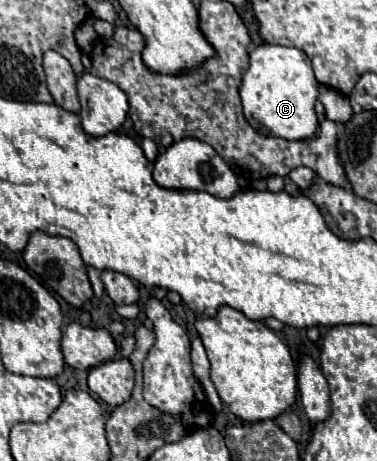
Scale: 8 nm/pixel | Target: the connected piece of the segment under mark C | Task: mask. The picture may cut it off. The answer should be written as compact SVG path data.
M259 45L249 53L249 69L243 75L239 93L243 101L245 119L257 129L265 131L273 137L283 139L309 139L317 129L317 115L315 115L315 101L317 101L319 83L311 69L311 59L295 47L279 47L279 45Z

